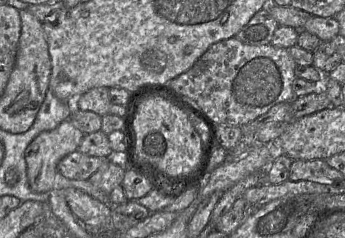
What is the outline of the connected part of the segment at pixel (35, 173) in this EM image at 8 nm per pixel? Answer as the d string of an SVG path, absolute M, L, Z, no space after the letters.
M71 119L60 123L55 129L41 132L37 135L25 150L27 164L27 178L31 189L37 193L50 193L52 191L64 191L73 187L79 189L99 201L110 205L109 197L96 188L89 180L74 180L62 175L58 170L58 163L66 155L78 150L83 139L83 132L79 130Z

